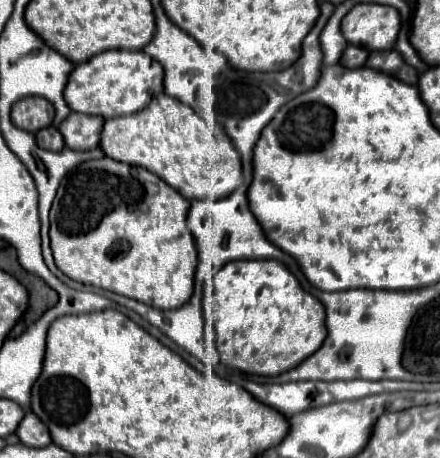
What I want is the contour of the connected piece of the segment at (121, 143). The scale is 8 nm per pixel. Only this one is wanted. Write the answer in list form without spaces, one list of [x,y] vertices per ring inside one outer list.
[[[161,93],[143,111],[107,119],[101,133],[107,157],[151,169],[183,197],[219,201],[243,183],[241,159],[223,125],[207,125],[189,105]]]

